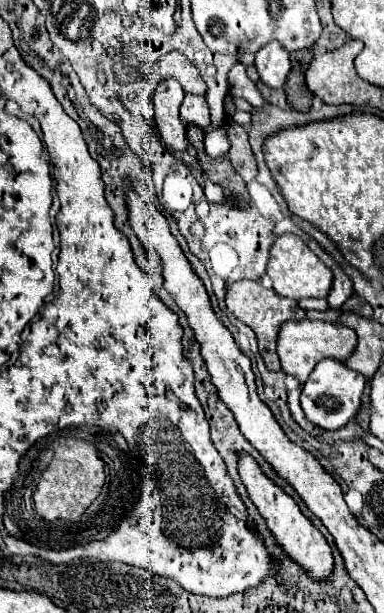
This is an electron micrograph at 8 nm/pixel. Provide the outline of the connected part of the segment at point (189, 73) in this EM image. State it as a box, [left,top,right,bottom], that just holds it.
[153,51,205,95]

